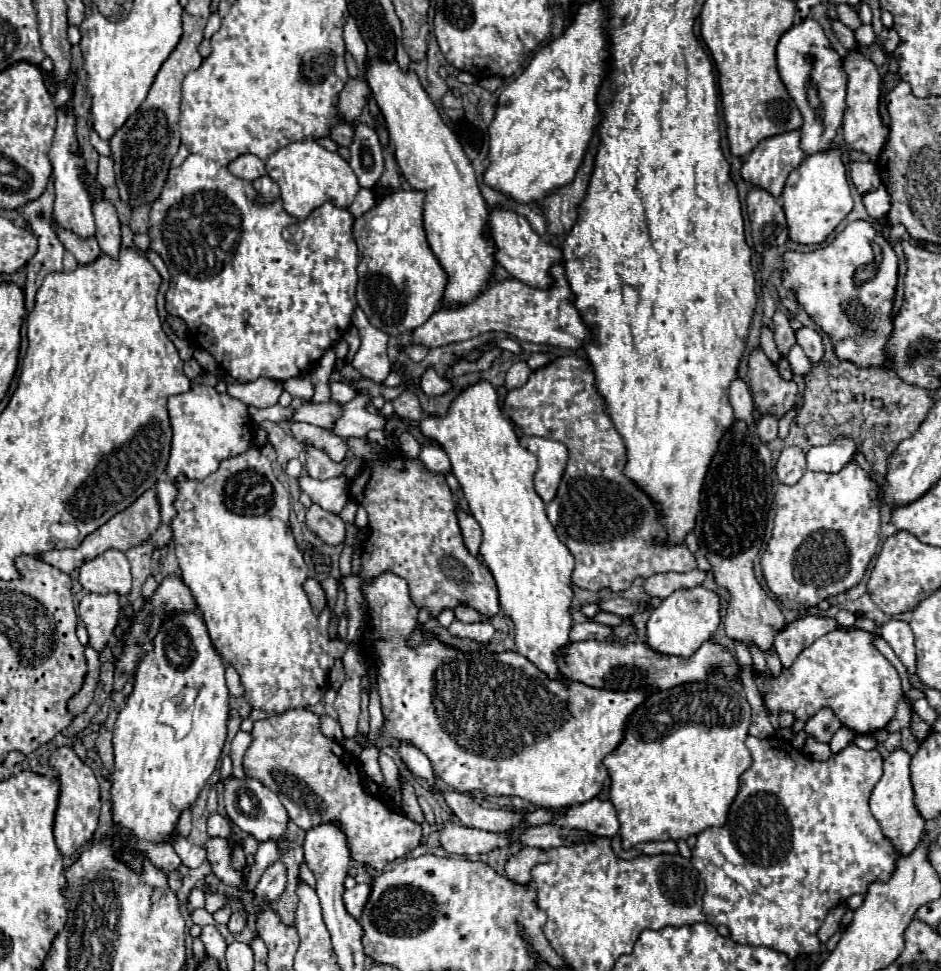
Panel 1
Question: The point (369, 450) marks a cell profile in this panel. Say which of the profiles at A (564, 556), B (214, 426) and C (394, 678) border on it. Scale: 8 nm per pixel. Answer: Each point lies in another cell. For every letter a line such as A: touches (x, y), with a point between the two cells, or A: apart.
A: touches (495, 584)
B: apart
C: touches (399, 577)

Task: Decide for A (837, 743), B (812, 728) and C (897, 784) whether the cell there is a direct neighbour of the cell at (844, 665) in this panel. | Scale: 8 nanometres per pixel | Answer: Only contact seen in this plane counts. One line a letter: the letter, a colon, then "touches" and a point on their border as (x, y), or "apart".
A: touches (850, 729)
B: touches (833, 713)
C: apart

